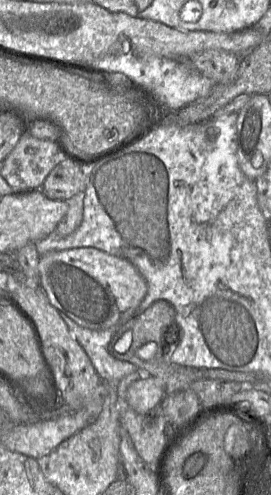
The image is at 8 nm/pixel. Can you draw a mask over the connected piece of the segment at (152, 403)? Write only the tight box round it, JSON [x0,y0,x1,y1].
[126,377,164,415]

